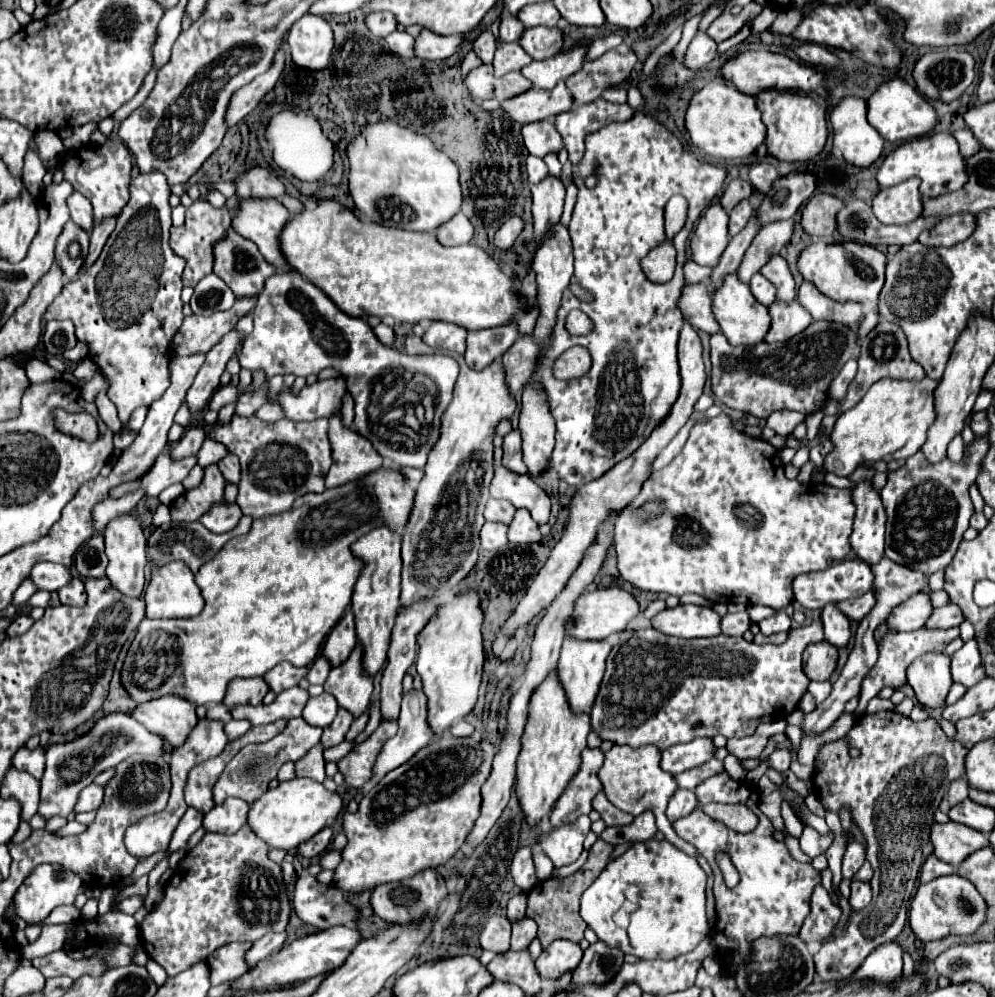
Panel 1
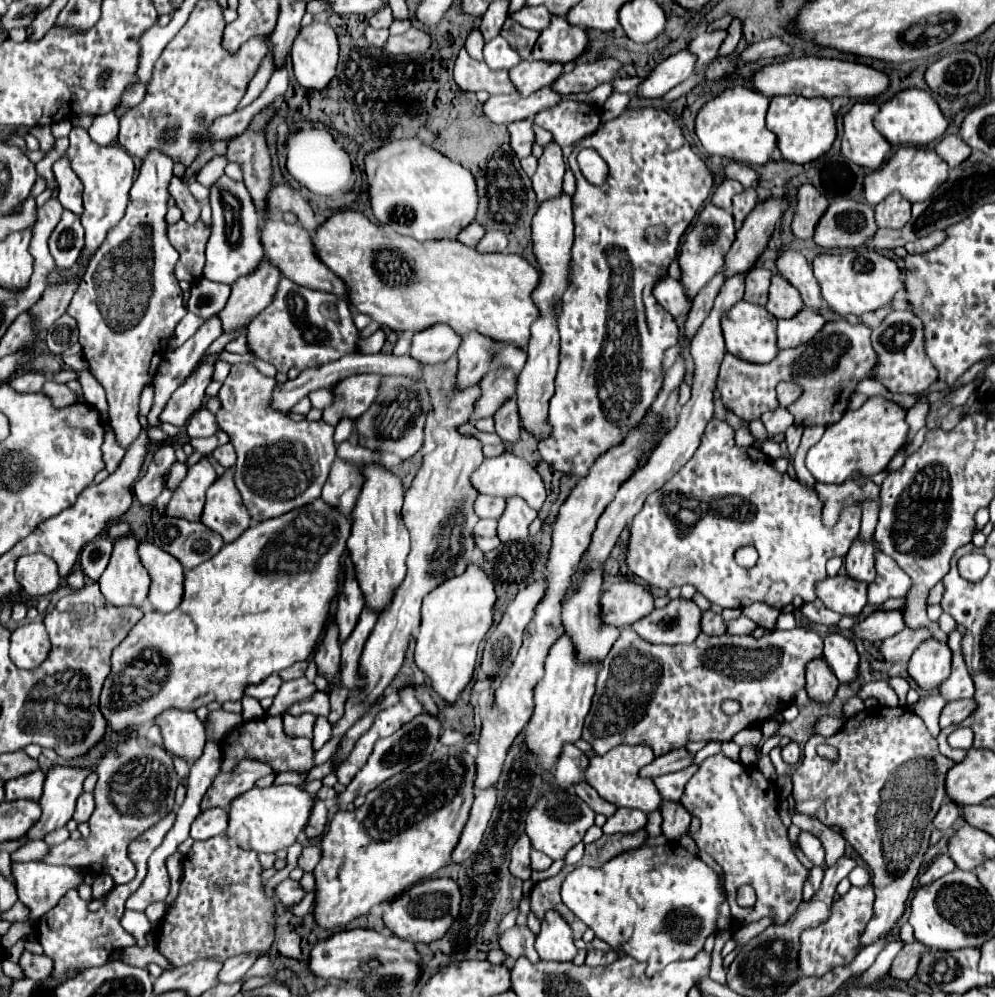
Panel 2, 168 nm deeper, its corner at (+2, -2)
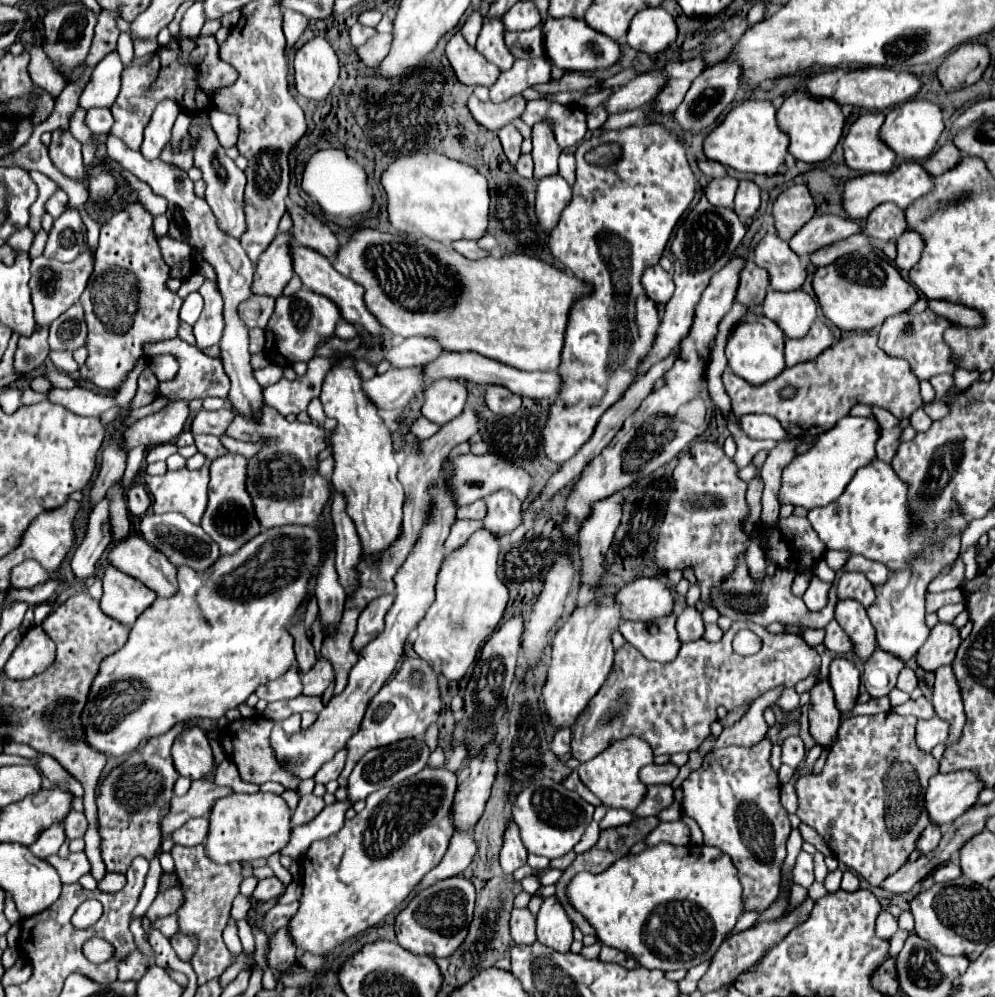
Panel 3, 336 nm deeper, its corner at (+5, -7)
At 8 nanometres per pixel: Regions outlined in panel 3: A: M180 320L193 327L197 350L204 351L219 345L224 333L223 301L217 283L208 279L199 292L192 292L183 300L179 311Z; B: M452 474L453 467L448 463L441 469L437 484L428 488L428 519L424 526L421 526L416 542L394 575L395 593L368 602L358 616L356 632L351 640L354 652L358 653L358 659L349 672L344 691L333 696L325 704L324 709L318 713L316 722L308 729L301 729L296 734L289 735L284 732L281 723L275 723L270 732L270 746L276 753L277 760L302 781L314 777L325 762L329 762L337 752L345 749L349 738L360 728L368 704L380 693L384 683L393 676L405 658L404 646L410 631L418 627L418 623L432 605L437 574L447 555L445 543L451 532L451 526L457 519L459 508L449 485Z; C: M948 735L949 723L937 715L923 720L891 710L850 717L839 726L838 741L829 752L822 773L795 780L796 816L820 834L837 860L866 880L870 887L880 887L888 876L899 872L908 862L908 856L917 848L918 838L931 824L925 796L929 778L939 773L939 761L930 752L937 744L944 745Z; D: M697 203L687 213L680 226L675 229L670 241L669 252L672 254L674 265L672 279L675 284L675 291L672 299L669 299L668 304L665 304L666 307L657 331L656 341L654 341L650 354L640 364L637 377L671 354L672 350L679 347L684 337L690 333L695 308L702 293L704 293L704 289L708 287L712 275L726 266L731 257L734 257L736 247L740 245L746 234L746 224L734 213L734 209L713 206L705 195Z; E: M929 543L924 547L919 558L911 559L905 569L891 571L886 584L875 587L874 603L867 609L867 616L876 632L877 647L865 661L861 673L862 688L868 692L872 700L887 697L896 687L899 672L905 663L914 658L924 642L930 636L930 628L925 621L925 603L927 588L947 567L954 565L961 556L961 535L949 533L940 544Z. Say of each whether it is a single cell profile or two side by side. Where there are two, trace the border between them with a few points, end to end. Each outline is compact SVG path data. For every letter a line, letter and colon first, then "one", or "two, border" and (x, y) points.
A: two, border (199, 292), (203, 299), (203, 305), (199, 316), (192, 324), (193, 326)
B: two, border (394, 594), (391, 605), (384, 615), (382, 629), (359, 653)
C: two, border (917, 719), (915, 740), (921, 749), (929, 753)
D: one
E: two, border (877, 647), (879, 646), (894, 653), (905, 662)

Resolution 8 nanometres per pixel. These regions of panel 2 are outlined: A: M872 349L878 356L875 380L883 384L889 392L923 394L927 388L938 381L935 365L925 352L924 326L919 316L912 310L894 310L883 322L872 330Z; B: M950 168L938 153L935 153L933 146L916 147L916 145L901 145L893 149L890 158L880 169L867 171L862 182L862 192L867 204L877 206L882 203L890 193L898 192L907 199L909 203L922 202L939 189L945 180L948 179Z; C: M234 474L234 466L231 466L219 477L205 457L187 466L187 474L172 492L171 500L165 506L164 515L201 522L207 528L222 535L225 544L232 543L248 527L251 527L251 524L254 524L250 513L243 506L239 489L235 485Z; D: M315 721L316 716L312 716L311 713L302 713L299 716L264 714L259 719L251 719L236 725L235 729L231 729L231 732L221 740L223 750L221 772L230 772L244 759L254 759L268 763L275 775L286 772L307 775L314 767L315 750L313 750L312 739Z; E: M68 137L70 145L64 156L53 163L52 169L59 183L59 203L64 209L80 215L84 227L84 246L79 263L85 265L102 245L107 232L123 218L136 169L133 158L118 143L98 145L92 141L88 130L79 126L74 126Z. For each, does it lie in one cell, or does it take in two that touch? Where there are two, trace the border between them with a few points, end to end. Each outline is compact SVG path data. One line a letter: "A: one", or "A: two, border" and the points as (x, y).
A: one
B: one
C: two, border (217, 475), (205, 491), (205, 501), (199, 517), (200, 521)
D: two, border (282, 716), (283, 730), (288, 736), (304, 736), (311, 740)
E: two, border (64, 156), (69, 159), (71, 168), (83, 185), (81, 194), (83, 210), (81, 215)

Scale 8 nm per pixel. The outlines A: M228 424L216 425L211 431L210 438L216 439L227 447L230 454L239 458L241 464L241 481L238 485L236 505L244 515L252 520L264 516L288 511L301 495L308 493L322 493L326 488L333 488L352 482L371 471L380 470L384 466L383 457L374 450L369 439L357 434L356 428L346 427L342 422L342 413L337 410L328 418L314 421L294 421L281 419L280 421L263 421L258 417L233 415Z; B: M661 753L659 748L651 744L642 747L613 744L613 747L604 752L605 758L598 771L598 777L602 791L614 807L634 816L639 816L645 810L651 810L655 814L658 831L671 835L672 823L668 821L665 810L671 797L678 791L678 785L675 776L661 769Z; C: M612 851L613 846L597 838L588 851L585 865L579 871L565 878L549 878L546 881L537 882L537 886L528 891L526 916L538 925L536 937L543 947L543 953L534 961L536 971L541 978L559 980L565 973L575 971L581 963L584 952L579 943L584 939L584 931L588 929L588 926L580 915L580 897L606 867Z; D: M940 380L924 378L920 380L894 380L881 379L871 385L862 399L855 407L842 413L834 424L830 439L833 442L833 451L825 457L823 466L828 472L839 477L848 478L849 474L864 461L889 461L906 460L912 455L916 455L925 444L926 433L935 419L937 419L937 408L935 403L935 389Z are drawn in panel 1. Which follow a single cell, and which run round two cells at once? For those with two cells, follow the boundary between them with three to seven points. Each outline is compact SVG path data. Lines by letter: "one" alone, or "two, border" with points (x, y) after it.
A: two, border (328, 418), (327, 437), (331, 452), (331, 464), (325, 475), (326, 487)
B: one
C: two, border (578, 944), (565, 938), (557, 938), (543, 949)
D: one

